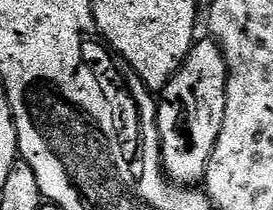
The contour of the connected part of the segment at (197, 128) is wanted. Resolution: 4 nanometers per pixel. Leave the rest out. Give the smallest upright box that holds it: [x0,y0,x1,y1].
[157,39,227,187]

